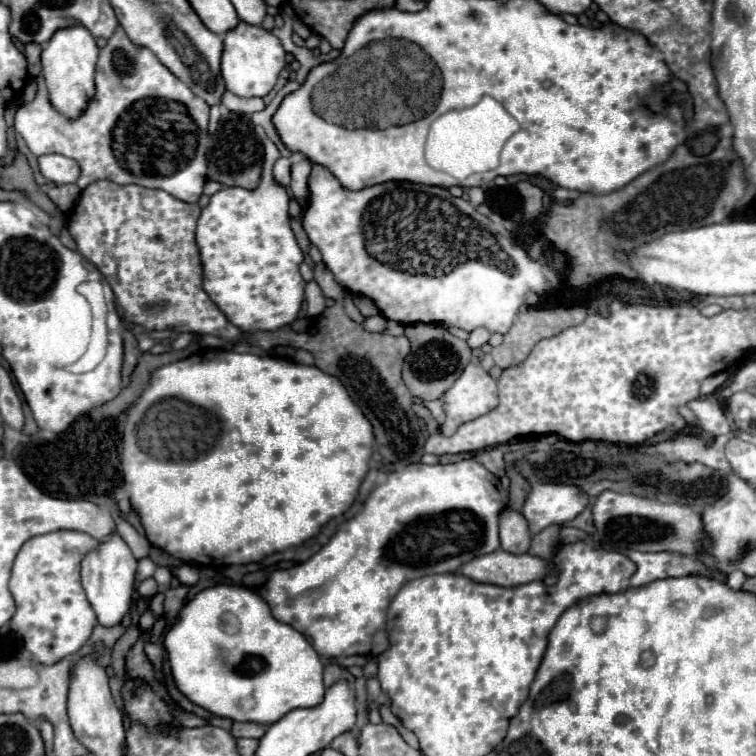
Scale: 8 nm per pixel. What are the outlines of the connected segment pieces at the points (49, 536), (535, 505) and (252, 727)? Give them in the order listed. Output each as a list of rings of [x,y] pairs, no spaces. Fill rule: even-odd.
[[[55,531],[29,539],[17,553],[9,581],[17,613],[9,621],[9,627],[23,637],[25,649],[43,665],[53,665],[77,653],[97,625],[79,575],[81,557],[93,547],[97,547],[97,539],[87,533]]]
[[[535,485],[525,503],[523,503],[523,517],[529,523],[529,531],[535,535],[549,525],[563,525],[575,519],[589,497],[583,489],[571,485]]]
[[[233,723],[231,725],[231,735],[235,739],[239,739],[239,737],[259,739],[263,733],[265,733],[265,727],[263,725],[257,725],[257,723]]]

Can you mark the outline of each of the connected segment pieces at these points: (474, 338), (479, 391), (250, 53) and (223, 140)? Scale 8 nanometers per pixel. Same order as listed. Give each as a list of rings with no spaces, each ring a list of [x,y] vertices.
[[[475,329],[475,331],[471,331],[467,343],[469,343],[471,349],[477,349],[477,347],[481,347],[483,343],[487,343],[489,337],[491,337],[491,333],[489,333],[487,329]]]
[[[469,363],[453,387],[443,395],[443,409],[447,415],[443,433],[455,431],[455,427],[489,413],[495,405],[497,381],[479,363]]]
[[[243,21],[235,29],[227,31],[223,35],[223,41],[225,41],[225,49],[221,59],[221,73],[227,89],[239,97],[265,97],[273,89],[281,69],[287,65],[285,61],[287,53],[281,41],[271,31],[263,27],[247,25]]]
[[[227,113],[221,121],[217,133],[213,135],[213,151],[209,155],[209,179],[219,181],[225,187],[255,189],[261,181],[263,171],[263,149],[255,137],[253,123],[237,113]]]

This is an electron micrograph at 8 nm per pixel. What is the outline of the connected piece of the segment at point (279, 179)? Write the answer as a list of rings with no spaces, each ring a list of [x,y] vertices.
[[[287,157],[277,159],[277,163],[273,167],[273,179],[275,179],[275,183],[279,183],[283,187],[289,185],[289,167],[291,167],[291,161]]]

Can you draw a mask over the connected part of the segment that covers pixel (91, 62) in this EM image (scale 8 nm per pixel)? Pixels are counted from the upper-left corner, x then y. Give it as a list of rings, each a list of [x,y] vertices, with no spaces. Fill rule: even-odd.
[[[83,25],[57,29],[53,37],[43,45],[41,53],[41,65],[43,65],[43,77],[49,89],[49,99],[53,107],[63,113],[65,117],[79,117],[89,103],[89,99],[95,95],[93,75],[95,75],[95,63],[97,63],[97,41],[95,37],[83,29]]]

